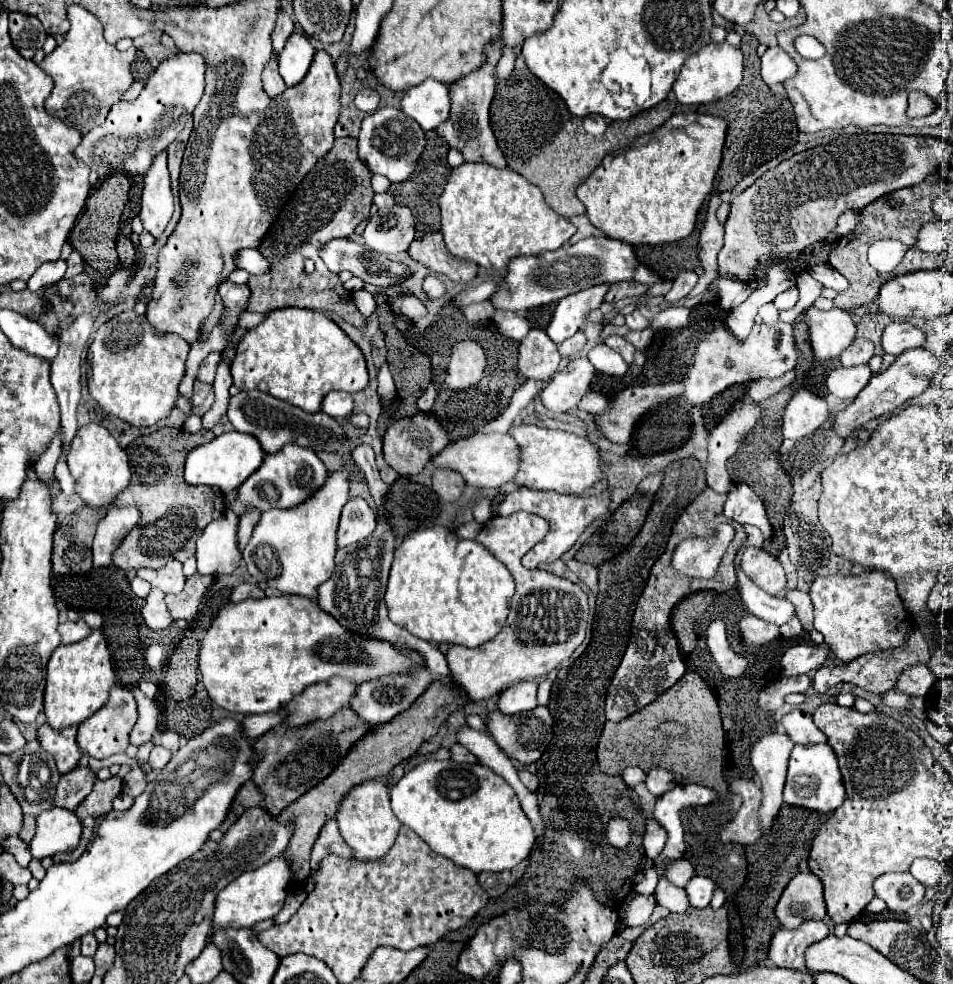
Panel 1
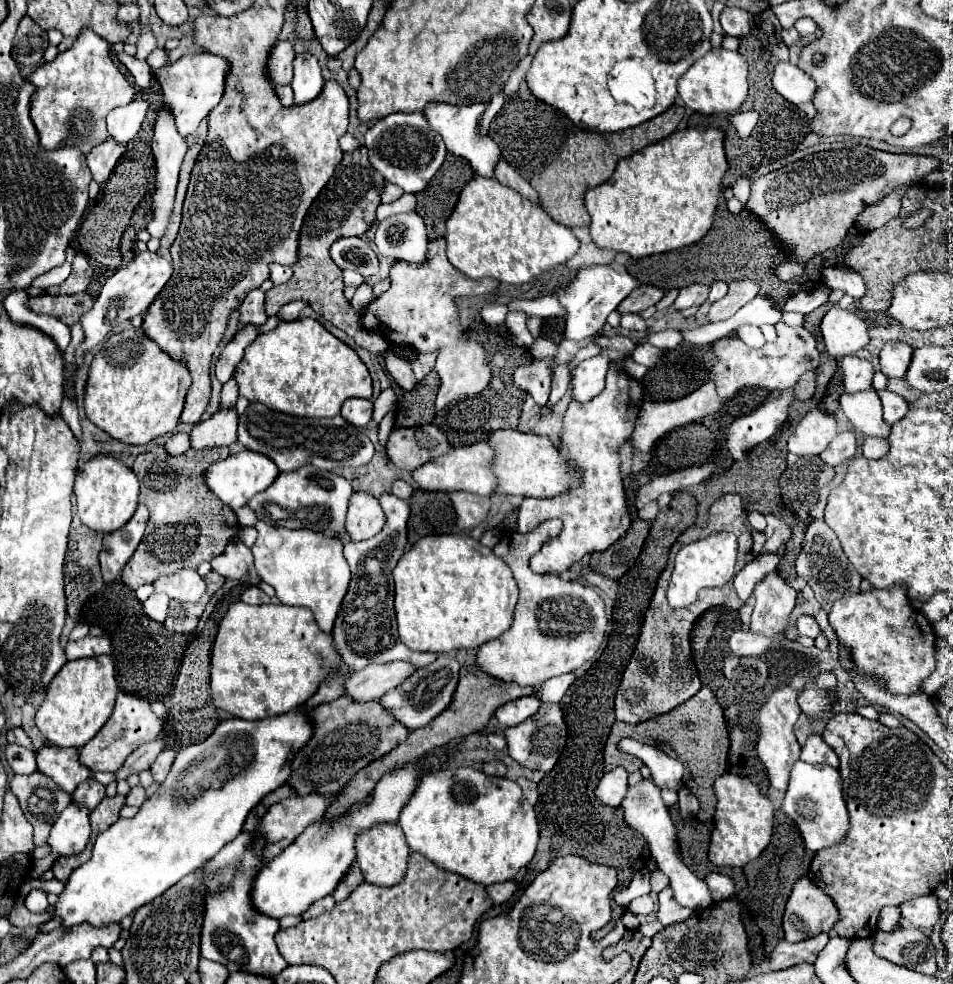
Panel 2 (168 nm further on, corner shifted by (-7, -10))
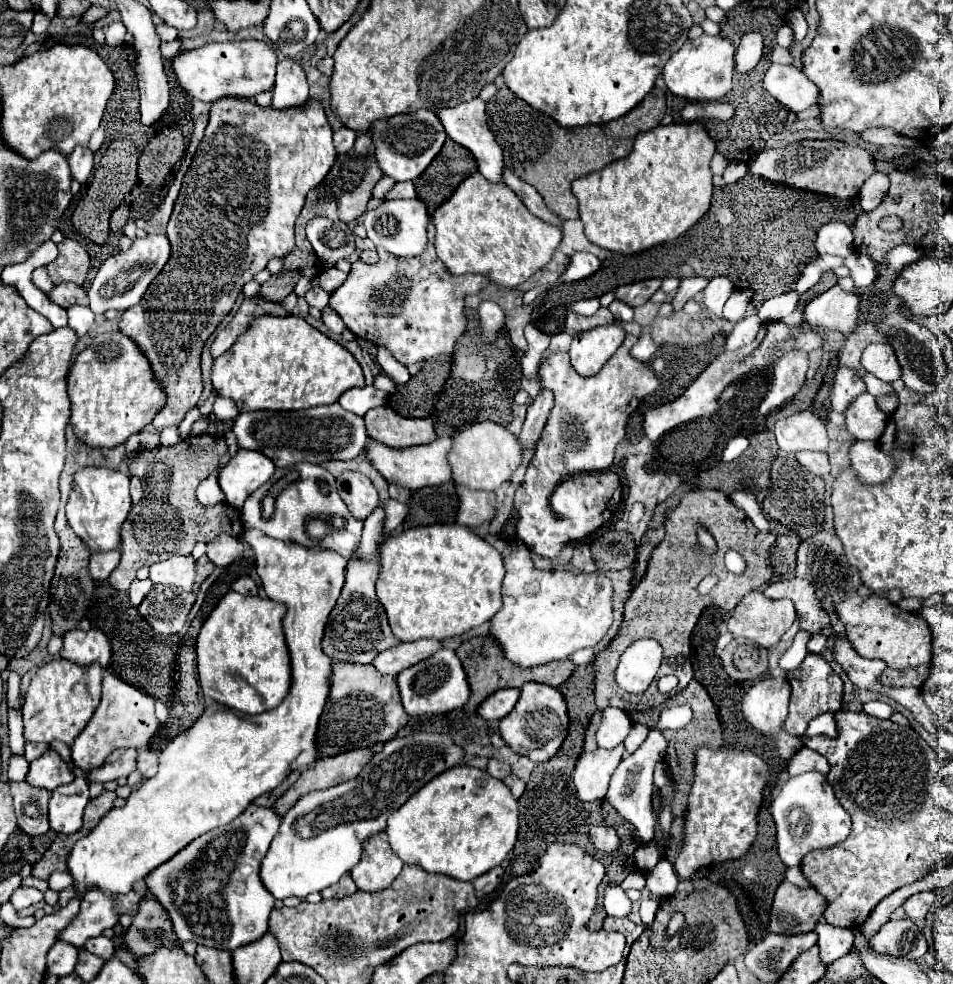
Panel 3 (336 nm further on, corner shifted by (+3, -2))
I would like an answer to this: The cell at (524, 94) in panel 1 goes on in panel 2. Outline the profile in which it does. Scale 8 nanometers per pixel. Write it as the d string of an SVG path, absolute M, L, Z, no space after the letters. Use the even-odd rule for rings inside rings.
M522 82L520 90L506 98L502 110L494 116L490 124L490 138L500 146L502 158L520 172L530 186L540 192L548 190L548 198L540 198L542 208L564 226L588 226L590 216L586 214L584 194L586 190L606 182L620 158L630 156L632 152L640 152L642 148L664 140L670 136L684 116L684 106L674 104L664 114L624 132L602 134L580 130L570 122L568 116L554 110L550 104L538 100L528 86Z

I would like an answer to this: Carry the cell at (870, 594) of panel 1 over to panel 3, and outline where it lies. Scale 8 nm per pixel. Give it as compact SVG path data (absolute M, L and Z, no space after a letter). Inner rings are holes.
M850 594L836 608L838 618L846 626L848 640L862 658L880 658L894 670L908 670L932 660L932 638L930 624L912 612L902 612L898 606L890 604L884 594L874 594L870 598L860 598Z

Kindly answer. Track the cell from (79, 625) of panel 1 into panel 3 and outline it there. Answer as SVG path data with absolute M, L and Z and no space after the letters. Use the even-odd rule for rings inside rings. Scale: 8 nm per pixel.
M76 628L64 636L64 650L60 652L60 656L80 666L90 666L96 662L106 668L110 662L110 642L104 632L96 628L88 632Z

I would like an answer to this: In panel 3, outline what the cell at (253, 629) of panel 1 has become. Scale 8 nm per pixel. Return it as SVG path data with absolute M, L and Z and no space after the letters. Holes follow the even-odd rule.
M228 592L220 600L196 636L196 670L204 696L244 714L262 714L286 698L290 690L290 654L284 644L284 632L280 624L284 612L286 610L280 602L260 596L242 596L238 592Z

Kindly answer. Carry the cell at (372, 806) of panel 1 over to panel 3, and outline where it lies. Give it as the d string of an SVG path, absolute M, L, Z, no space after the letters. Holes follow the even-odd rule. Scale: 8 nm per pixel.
M378 834L378 838L370 838L366 844L366 854L362 854L362 862L354 866L350 874L358 890L380 892L398 878L402 866L402 860L390 850L386 834Z

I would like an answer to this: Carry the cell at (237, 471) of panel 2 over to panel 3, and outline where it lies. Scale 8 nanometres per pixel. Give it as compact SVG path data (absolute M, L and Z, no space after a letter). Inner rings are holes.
M238 450L238 454L220 470L220 488L226 502L242 508L244 500L274 474L274 462L256 450Z

